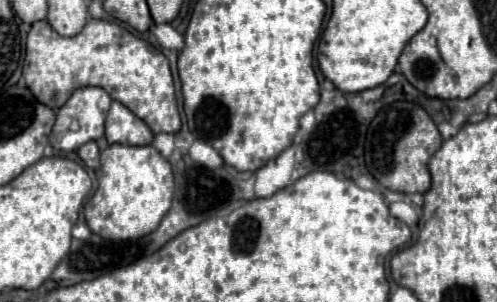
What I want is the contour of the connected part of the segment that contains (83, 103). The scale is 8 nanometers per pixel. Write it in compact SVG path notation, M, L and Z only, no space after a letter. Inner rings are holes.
M86 86L86 88L74 90L74 94L68 98L68 102L58 110L56 124L50 134L52 146L62 152L72 152L90 140L102 138L104 136L104 120L106 120L104 112L108 112L110 104L112 104L112 98L108 96L108 92L104 88Z

